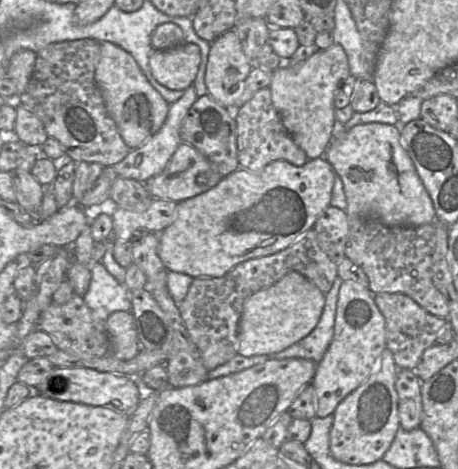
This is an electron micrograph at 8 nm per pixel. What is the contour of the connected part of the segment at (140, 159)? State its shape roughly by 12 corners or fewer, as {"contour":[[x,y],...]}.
{"contour":[[191,85],[170,104],[161,128],[111,166],[145,183],[182,143],[183,119],[197,98]]}

